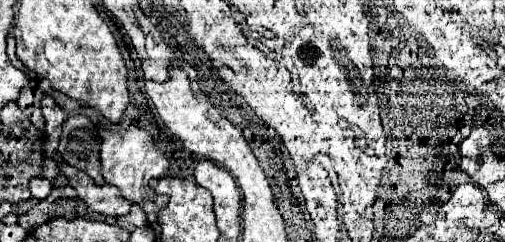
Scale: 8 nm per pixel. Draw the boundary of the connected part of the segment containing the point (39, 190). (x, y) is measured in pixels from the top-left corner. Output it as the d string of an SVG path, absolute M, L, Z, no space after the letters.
M35 177L35 179L31 179L29 189L31 189L31 195L35 199L45 199L49 195L49 191L51 191L51 183L45 177Z

